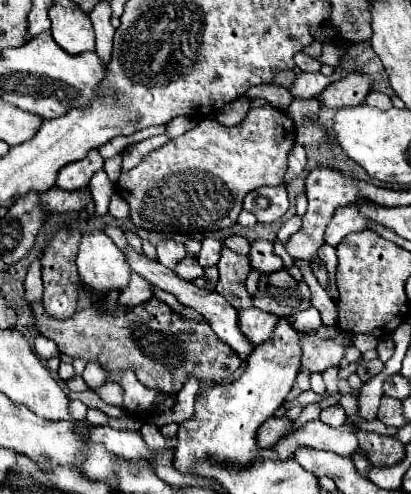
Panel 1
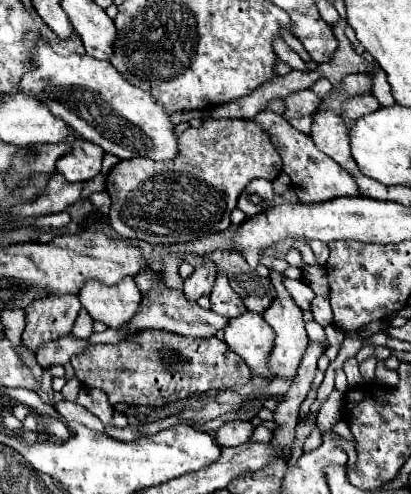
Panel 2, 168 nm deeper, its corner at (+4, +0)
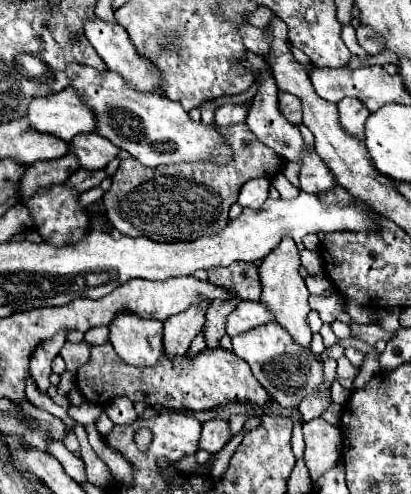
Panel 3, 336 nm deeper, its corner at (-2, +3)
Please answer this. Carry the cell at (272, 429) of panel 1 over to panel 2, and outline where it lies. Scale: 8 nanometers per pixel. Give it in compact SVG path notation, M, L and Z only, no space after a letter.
M233 421L233 423L227 423L227 425L223 425L217 431L219 445L221 447L235 447L235 445L249 443L251 435L253 435L253 429L255 427L253 427L251 421Z

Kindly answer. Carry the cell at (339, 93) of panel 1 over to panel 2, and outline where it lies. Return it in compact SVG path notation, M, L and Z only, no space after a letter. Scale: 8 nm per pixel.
M305 89L305 91L295 91L287 97L287 111L285 111L285 117L303 117L303 115L315 115L319 103L323 99L313 93L311 89Z

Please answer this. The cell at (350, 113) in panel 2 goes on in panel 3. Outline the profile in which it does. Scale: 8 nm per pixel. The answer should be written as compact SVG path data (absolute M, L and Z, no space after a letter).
M343 98L337 104L339 110L339 124L343 130L347 130L347 134L351 134L353 138L365 140L365 132L363 132L363 124L369 116L369 110L365 110L365 106L357 100L357 98Z

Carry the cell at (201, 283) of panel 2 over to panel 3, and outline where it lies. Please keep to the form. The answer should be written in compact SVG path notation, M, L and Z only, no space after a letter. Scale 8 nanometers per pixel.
M197 302L195 306L171 316L163 322L163 352L167 358L185 356L193 338L201 332L209 302Z

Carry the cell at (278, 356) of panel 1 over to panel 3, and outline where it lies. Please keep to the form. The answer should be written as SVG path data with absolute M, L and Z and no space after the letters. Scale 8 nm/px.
M285 236L279 246L275 250L271 250L261 266L259 266L259 280L261 280L261 298L263 304L267 304L267 308L275 314L277 322L289 330L289 334L293 336L293 340L301 346L309 346L311 344L311 330L307 326L307 314L309 314L309 290L299 274L301 268L301 260L299 260L299 250L295 246L295 242Z

